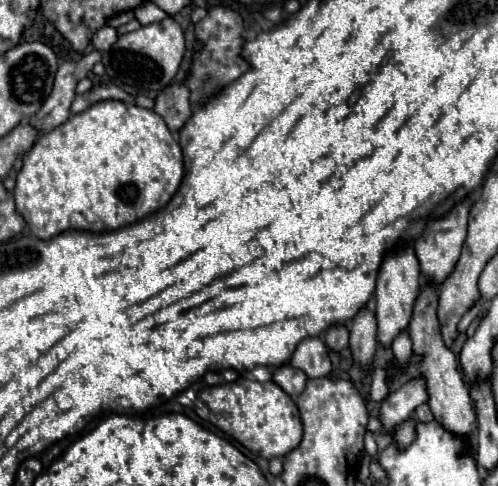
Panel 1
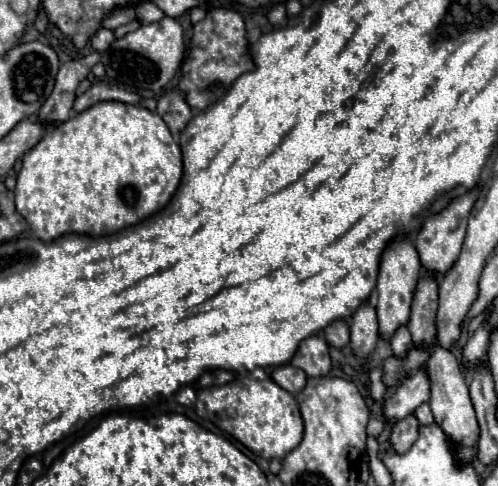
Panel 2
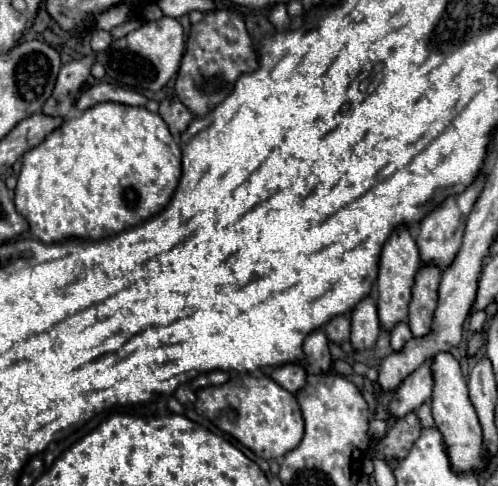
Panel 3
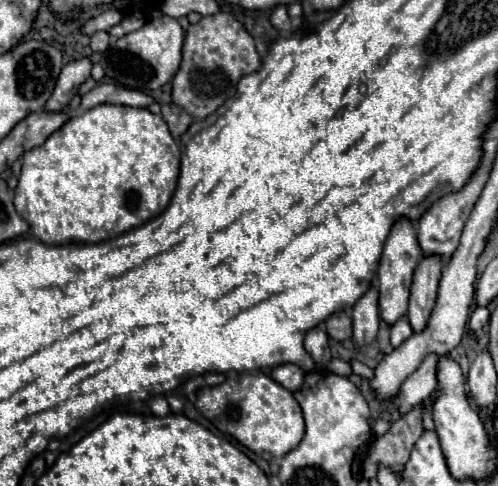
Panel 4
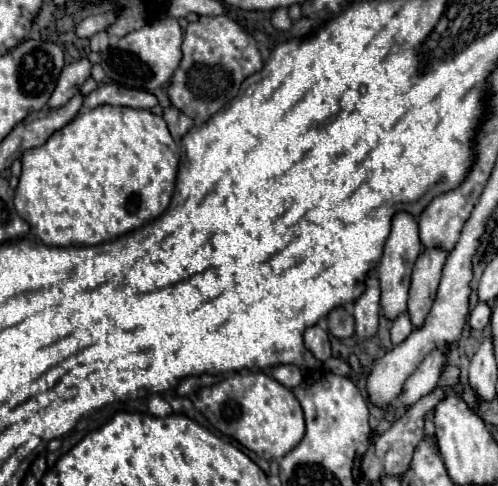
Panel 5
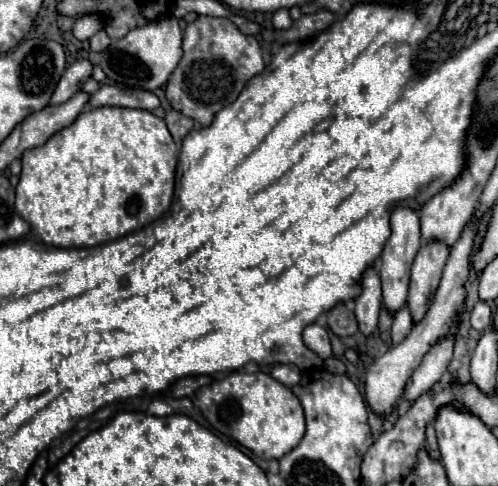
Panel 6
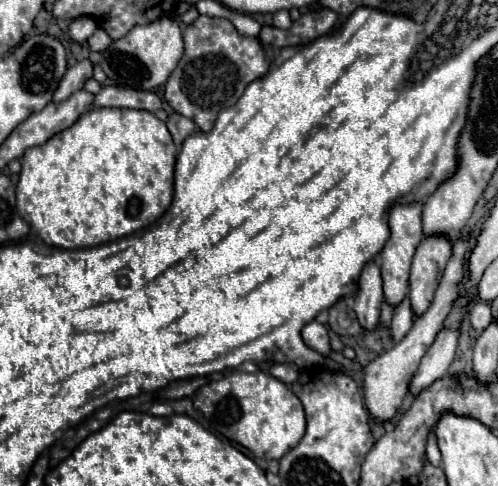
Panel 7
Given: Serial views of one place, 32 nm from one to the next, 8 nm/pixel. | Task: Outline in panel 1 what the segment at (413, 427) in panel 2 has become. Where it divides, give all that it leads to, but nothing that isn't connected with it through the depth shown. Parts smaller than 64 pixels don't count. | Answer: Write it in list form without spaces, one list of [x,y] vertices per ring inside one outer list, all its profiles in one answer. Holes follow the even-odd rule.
[[[406,420],[402,422],[396,430],[394,430],[394,440],[398,442],[400,448],[406,448],[414,438],[416,438],[416,432],[414,432],[414,420]]]

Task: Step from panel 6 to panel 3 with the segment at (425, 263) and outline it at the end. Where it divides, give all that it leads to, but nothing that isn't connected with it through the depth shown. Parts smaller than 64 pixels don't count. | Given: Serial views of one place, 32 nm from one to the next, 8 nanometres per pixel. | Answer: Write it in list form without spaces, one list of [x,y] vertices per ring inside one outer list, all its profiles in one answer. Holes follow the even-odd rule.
[[[422,264],[412,288],[410,316],[408,316],[408,326],[414,338],[428,336],[428,332],[432,330],[432,312],[436,310],[438,282],[440,282],[440,270],[436,266]]]

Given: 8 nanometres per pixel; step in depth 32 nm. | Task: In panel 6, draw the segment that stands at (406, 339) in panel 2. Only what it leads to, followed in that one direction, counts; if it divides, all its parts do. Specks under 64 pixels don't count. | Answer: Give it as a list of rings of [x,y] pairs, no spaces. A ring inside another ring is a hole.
[[[402,308],[400,312],[396,312],[394,324],[392,324],[392,344],[400,344],[400,340],[404,340],[404,336],[408,336],[408,332],[412,328],[412,320],[408,314],[410,314],[408,308]]]

